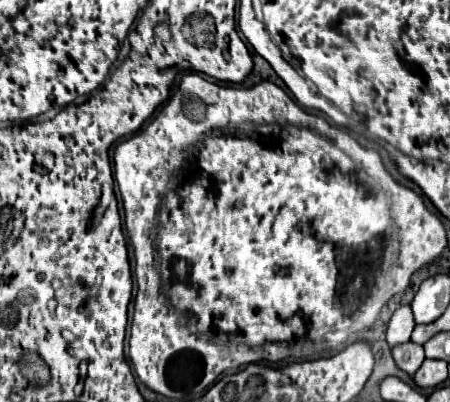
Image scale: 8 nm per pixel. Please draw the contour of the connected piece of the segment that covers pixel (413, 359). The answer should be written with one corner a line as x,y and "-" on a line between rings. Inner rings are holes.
410,341
406,345
394,347
392,357
394,357
396,365
408,375
414,375
418,371
418,367
422,365
422,361
426,359
422,345
416,345
416,343
410,343

